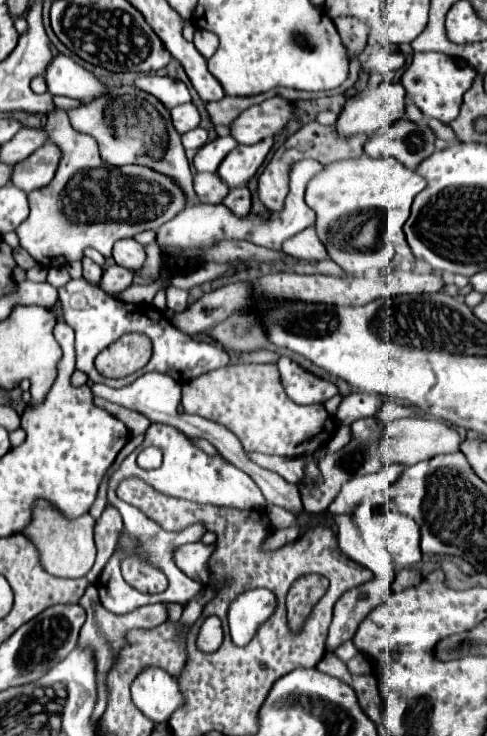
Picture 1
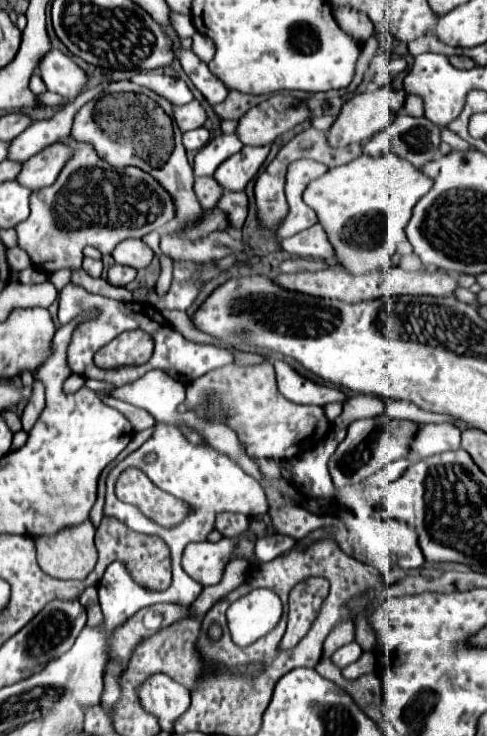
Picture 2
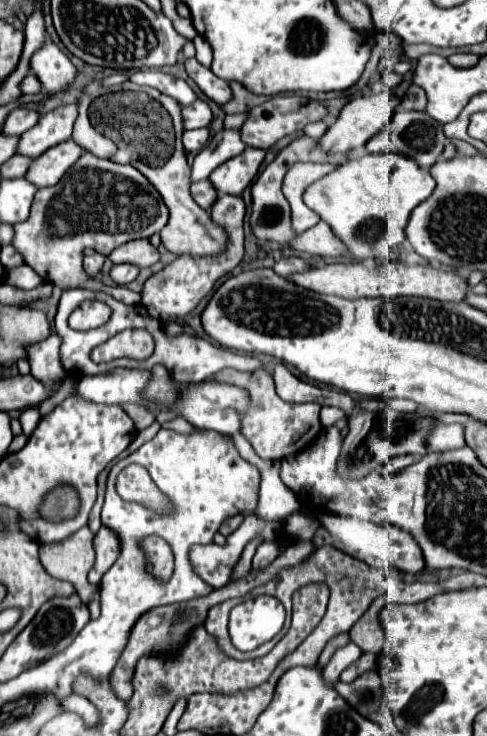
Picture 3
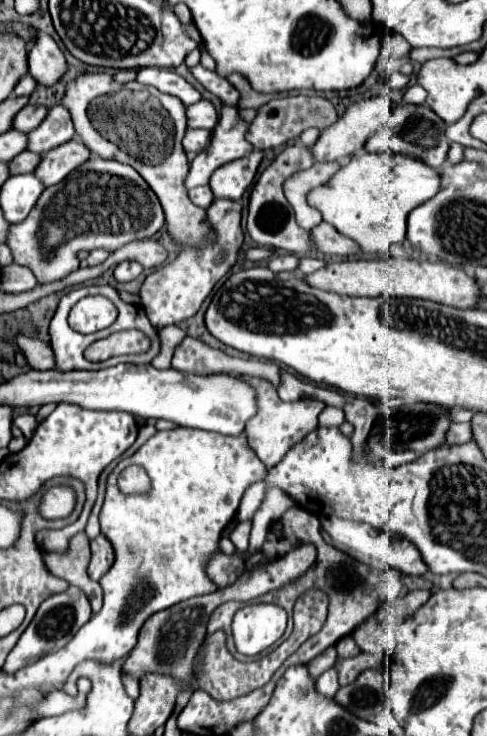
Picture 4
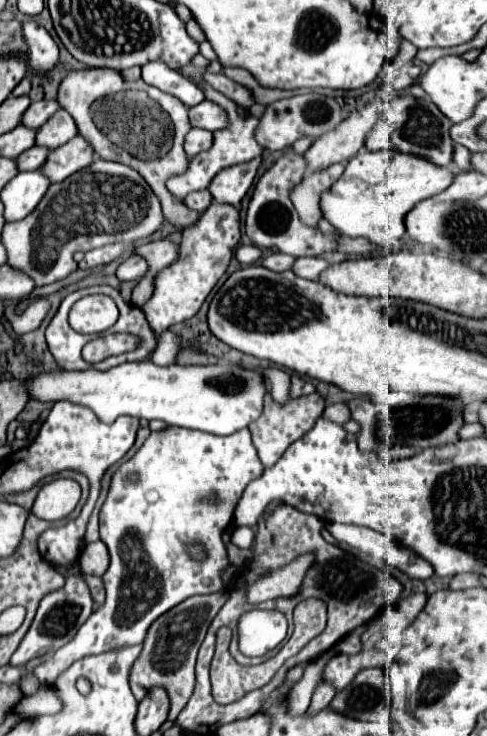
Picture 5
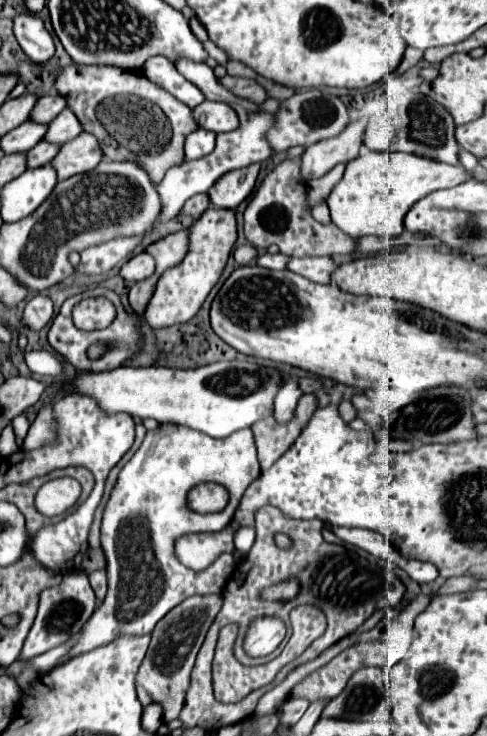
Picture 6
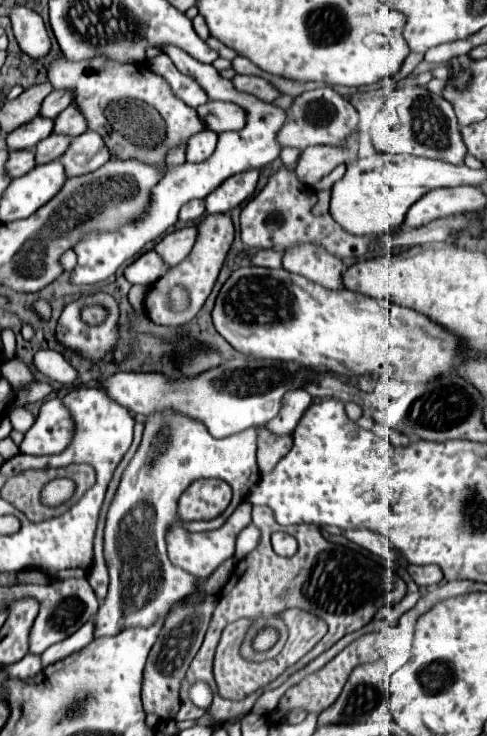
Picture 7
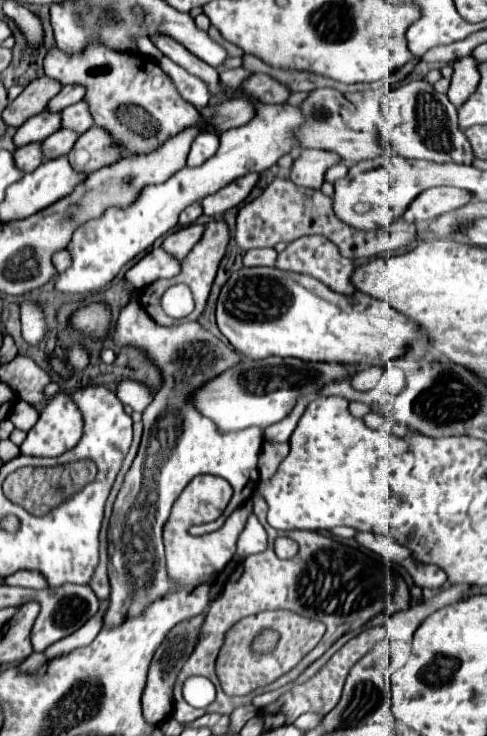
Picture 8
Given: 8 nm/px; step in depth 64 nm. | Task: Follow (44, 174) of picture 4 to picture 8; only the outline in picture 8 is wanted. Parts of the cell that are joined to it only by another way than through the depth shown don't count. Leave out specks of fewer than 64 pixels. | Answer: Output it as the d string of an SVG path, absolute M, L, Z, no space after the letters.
M96 126L80 134L76 146L68 152L68 162L72 162L72 168L82 174L96 172L108 164L114 164L118 158L122 158L122 150L112 144L112 136L106 130Z

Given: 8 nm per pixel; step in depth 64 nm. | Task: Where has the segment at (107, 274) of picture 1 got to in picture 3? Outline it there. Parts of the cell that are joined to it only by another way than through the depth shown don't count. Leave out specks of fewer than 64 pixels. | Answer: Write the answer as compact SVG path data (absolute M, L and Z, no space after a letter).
M116 264L116 266L112 266L112 270L110 270L110 278L112 278L118 286L130 284L132 280L136 280L136 276L138 276L138 268L132 266L132 264Z

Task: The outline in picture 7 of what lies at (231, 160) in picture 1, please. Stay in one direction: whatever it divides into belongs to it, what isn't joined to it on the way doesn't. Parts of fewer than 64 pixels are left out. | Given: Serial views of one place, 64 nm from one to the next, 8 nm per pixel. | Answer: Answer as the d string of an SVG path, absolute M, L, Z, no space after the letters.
M248 170L244 174L236 174L224 182L224 186L218 186L216 192L208 194L206 198L206 212L220 212L226 214L232 208L240 206L248 196L252 196L258 182L258 170Z

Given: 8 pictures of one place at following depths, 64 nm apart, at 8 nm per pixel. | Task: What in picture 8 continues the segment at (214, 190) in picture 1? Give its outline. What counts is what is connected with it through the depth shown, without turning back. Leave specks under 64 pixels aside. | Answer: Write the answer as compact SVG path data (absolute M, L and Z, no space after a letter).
M194 202L192 206L188 206L188 208L182 210L182 214L180 214L180 226L188 226L188 224L196 222L200 216L202 216L202 206L198 202Z

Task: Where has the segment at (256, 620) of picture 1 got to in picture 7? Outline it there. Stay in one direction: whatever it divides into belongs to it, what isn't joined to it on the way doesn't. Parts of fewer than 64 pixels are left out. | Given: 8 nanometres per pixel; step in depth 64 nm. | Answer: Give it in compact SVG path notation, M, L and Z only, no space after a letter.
M262 628L262 630L256 634L256 638L252 640L252 648L254 648L256 652L266 652L266 650L270 650L276 642L278 642L278 632L276 632L274 628Z

